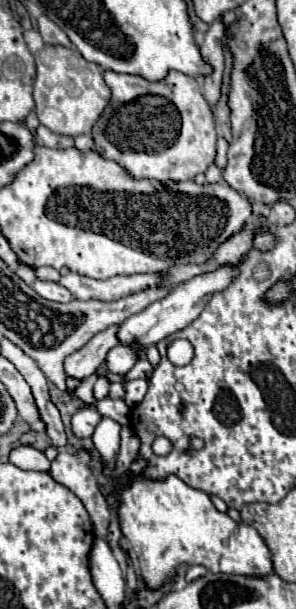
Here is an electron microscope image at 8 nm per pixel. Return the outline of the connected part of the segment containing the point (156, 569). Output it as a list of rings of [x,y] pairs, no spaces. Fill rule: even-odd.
[[[104,416],[92,434],[92,442],[104,464],[102,474],[106,486],[102,486],[102,492],[108,506],[118,516],[122,536],[126,538],[124,546],[134,558],[148,588],[160,588],[162,584],[172,582],[180,566],[192,564],[204,564],[214,574],[266,576],[272,572],[270,552],[260,534],[252,526],[236,522],[226,512],[216,510],[206,492],[184,484],[176,474],[148,478],[126,470],[114,478],[116,456],[120,450],[120,424],[116,420]]]

